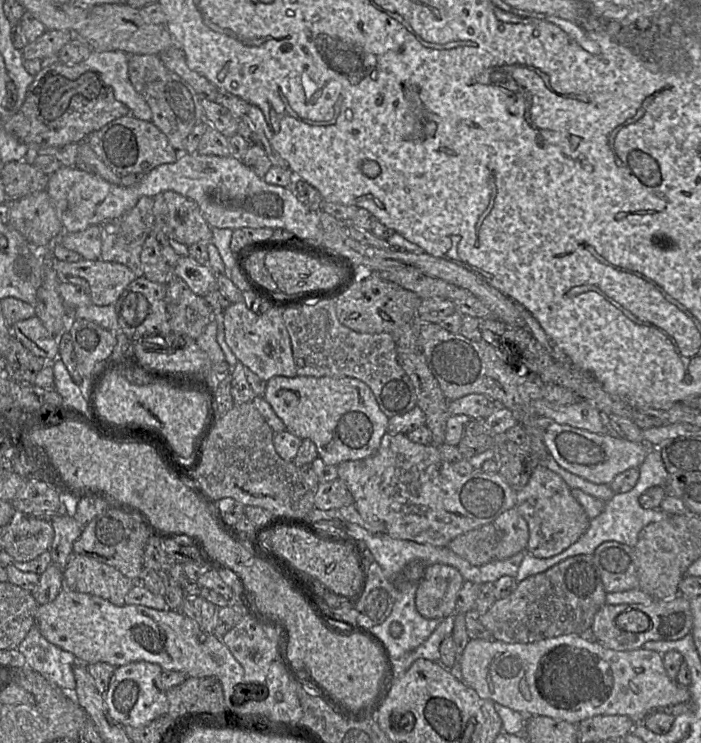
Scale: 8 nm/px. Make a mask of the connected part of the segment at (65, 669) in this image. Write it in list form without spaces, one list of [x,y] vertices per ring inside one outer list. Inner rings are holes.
[[[33,626],[17,648],[25,657],[25,666],[55,683],[65,694],[73,693],[76,682],[73,668],[80,661],[43,637]]]

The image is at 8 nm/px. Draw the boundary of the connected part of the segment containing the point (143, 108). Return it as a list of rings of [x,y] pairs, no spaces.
[[[92,51],[82,63],[97,72],[112,88],[117,101],[126,105],[133,117],[151,121],[152,113],[145,99],[134,89],[128,75],[128,54],[122,51]]]

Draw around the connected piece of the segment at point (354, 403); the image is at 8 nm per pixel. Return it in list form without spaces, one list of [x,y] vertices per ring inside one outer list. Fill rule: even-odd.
[[[273,376],[266,381],[263,398],[283,421],[285,430],[301,439],[310,439],[327,465],[371,456],[387,433],[389,417],[380,409],[369,386],[356,378]]]

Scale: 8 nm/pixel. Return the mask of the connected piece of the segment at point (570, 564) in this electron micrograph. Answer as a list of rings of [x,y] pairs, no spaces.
[[[577,555],[518,582],[516,589],[509,596],[496,600],[487,612],[477,616],[477,619],[492,633],[495,640],[506,643],[533,643],[562,635],[592,638],[591,628],[594,617],[606,604],[606,594],[592,555]]]

